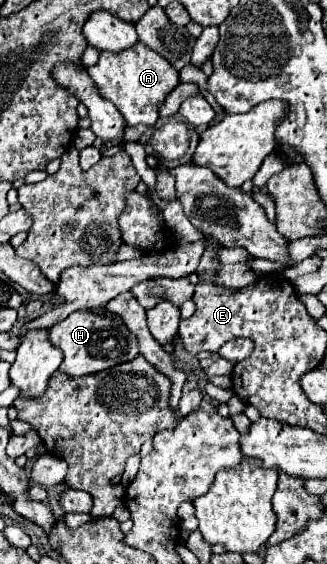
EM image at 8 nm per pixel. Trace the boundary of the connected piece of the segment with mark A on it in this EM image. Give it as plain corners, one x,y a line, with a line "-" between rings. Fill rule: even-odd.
137,42
131,50
99,52
97,64
89,66
87,74
95,80
99,94
117,106
127,126
153,126
159,118
159,106
167,98
167,94
179,84
179,72
175,72
163,56
155,54
143,42

